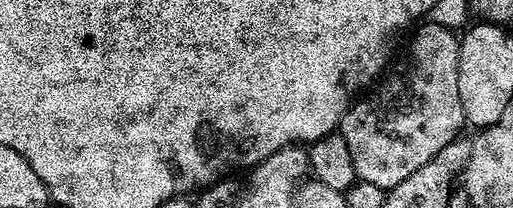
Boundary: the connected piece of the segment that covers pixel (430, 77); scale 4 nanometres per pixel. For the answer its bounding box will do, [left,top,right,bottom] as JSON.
[339,21,465,191]

